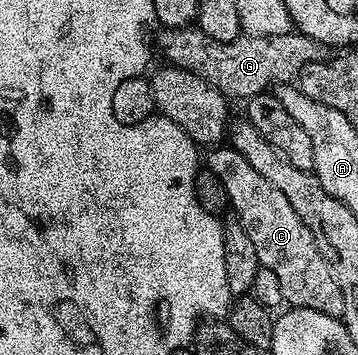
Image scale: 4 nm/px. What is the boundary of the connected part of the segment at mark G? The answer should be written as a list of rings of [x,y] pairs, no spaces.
[[[195,26],[164,28],[161,33],[160,52],[168,59],[165,61],[169,65],[198,74],[198,78],[210,82],[210,86],[217,88],[224,97],[237,96],[240,102],[257,96],[259,92],[275,89],[278,84],[295,81],[302,66],[310,66],[310,62],[318,62],[326,56],[325,45],[295,30],[274,38],[241,34],[236,40],[225,44],[202,34]]]

